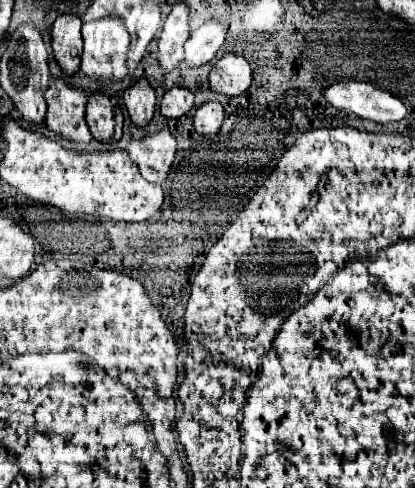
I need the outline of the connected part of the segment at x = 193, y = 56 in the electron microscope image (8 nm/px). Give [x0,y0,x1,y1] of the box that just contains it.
[185,20,227,68]

